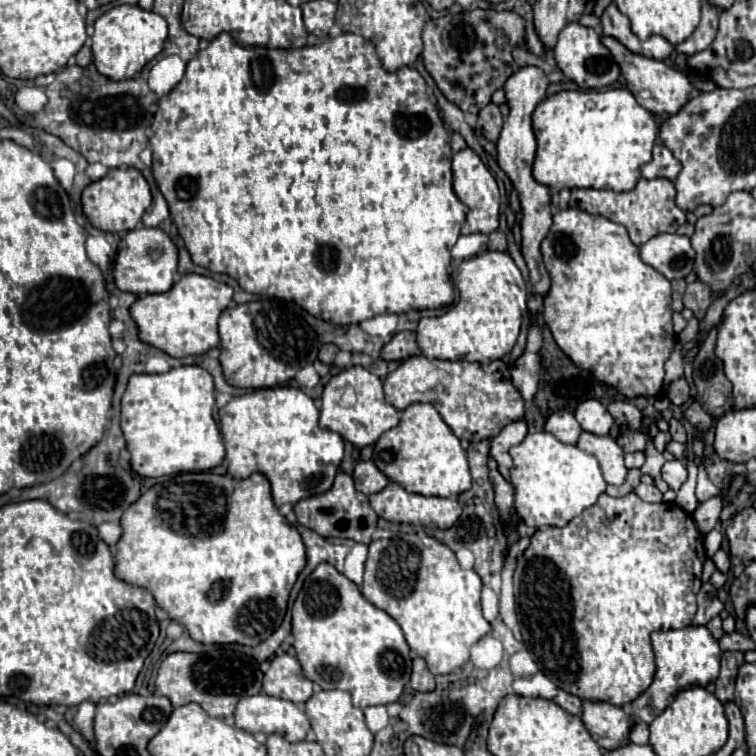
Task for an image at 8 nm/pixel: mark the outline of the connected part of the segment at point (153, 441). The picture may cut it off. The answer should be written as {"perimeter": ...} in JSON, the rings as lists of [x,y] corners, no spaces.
{"perimeter":[[[180,366],[166,374],[132,374],[128,388],[122,396],[122,432],[132,454],[132,470],[140,476],[168,476],[194,470],[212,470],[224,460],[222,432],[216,422],[216,400],[212,374],[200,366]]]}

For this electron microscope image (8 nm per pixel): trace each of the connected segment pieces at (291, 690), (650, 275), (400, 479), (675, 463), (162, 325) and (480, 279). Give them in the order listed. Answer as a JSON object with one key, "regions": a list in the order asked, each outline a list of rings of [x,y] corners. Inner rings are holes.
{"regions":[[[[282,654],[270,662],[270,670],[264,674],[262,688],[268,696],[284,698],[294,704],[306,702],[312,696],[314,684],[302,674],[298,658]]],[[[574,208],[554,214],[552,228],[542,242],[542,256],[552,278],[542,316],[556,344],[576,368],[592,372],[598,382],[616,388],[626,398],[660,398],[658,394],[664,392],[664,364],[676,346],[670,308],[672,286],[652,266],[644,264],[638,252],[622,224]]],[[[410,404],[400,424],[384,432],[374,446],[374,464],[404,490],[422,496],[458,496],[472,486],[466,450],[432,404]]],[[[674,458],[674,460],[668,460],[664,466],[662,466],[662,478],[666,480],[666,484],[672,488],[672,490],[678,490],[686,478],[688,478],[688,472],[686,472],[686,466],[682,464],[682,460]]],[[[184,274],[168,292],[148,294],[138,298],[130,312],[140,328],[140,340],[164,350],[174,358],[198,356],[220,344],[218,318],[232,302],[234,290],[226,284],[218,284],[208,276]]],[[[508,252],[472,256],[458,266],[455,282],[460,300],[446,314],[422,318],[418,324],[418,346],[426,358],[492,362],[512,350],[518,340],[522,310],[528,300],[528,286]]]]}

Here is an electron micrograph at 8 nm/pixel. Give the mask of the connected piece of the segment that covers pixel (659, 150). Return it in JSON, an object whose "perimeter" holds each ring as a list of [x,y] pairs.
{"perimeter":[[[656,144],[652,150],[652,162],[644,164],[640,170],[642,170],[642,176],[648,180],[652,180],[652,178],[674,180],[678,176],[678,172],[682,170],[682,164],[674,158],[674,154],[666,146]]]}

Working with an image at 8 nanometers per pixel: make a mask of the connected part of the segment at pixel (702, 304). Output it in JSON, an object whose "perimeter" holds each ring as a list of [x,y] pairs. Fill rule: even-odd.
{"perimeter":[[[700,280],[688,284],[686,294],[684,294],[684,306],[690,308],[698,320],[706,314],[710,300],[712,300],[712,288],[708,284],[704,284]]]}

